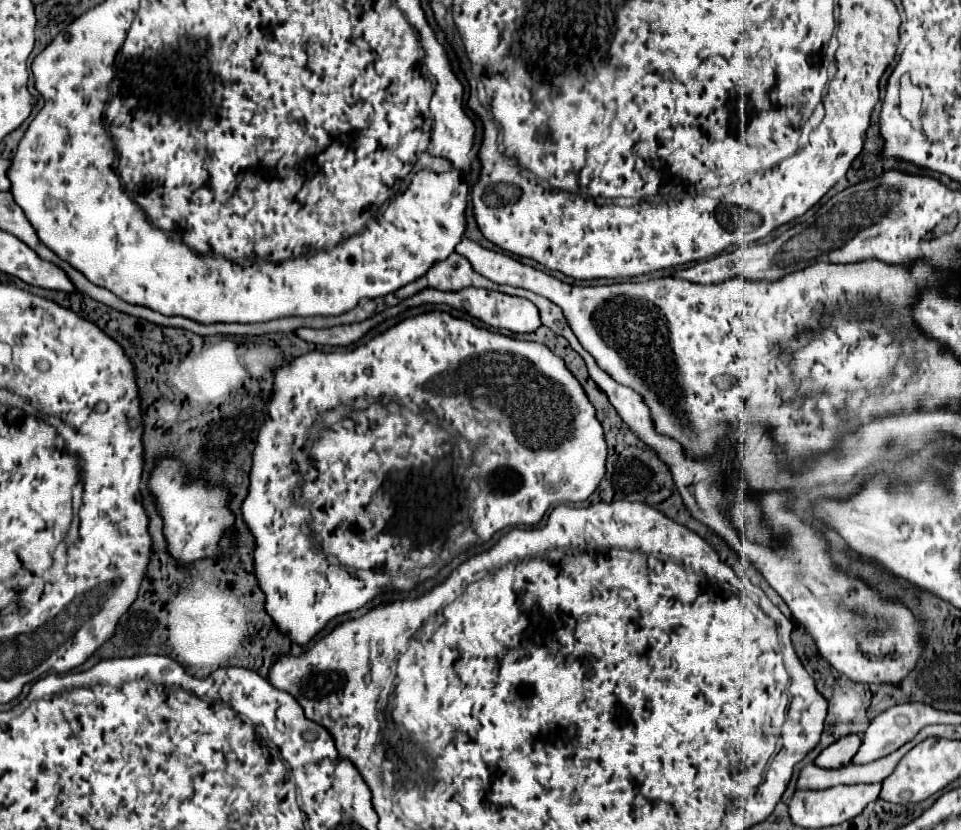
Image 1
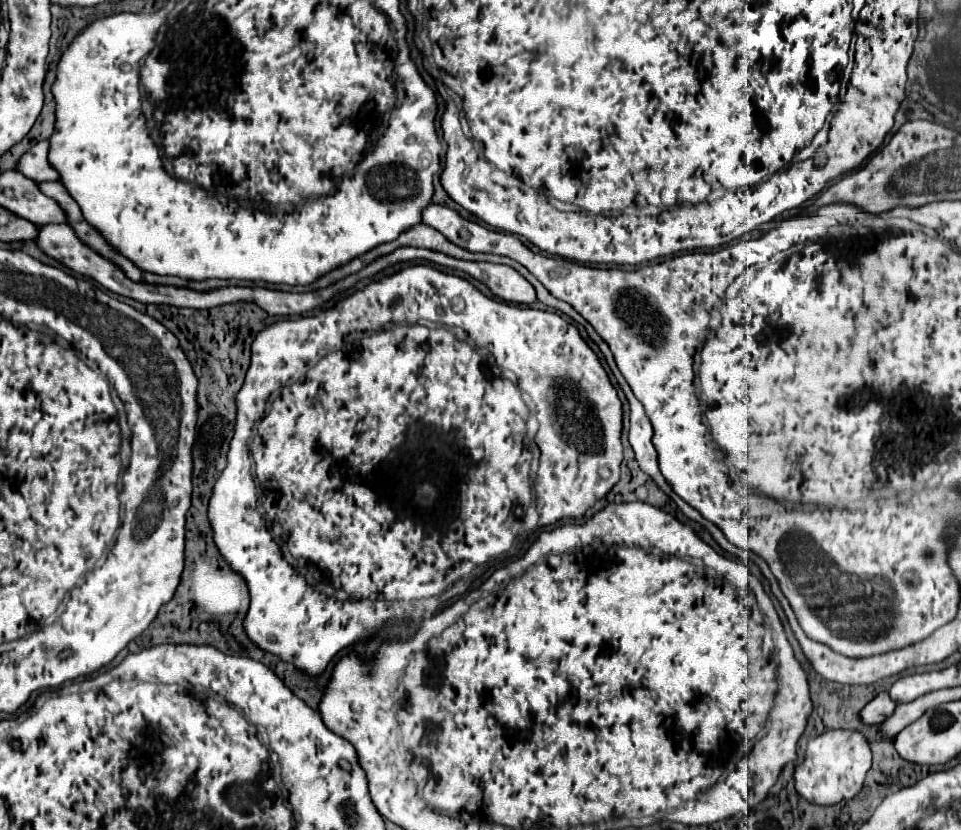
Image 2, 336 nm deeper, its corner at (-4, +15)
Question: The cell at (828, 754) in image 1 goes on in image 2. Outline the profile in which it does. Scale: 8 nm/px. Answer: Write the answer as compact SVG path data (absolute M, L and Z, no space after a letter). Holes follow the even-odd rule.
M879 693L873 701L869 701L861 709L859 717L861 717L861 721L865 725L879 725L879 723L883 723L893 713L895 707L897 707L895 701L891 701L891 697L887 693Z

